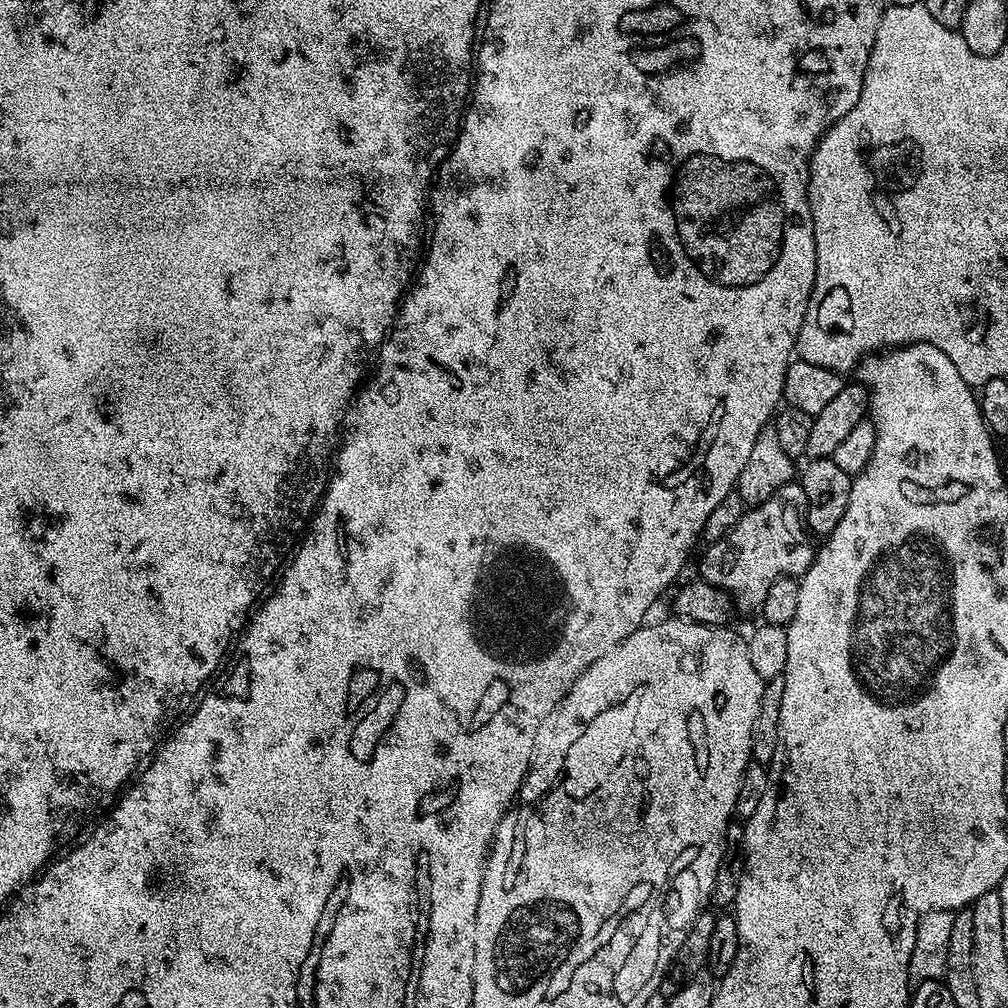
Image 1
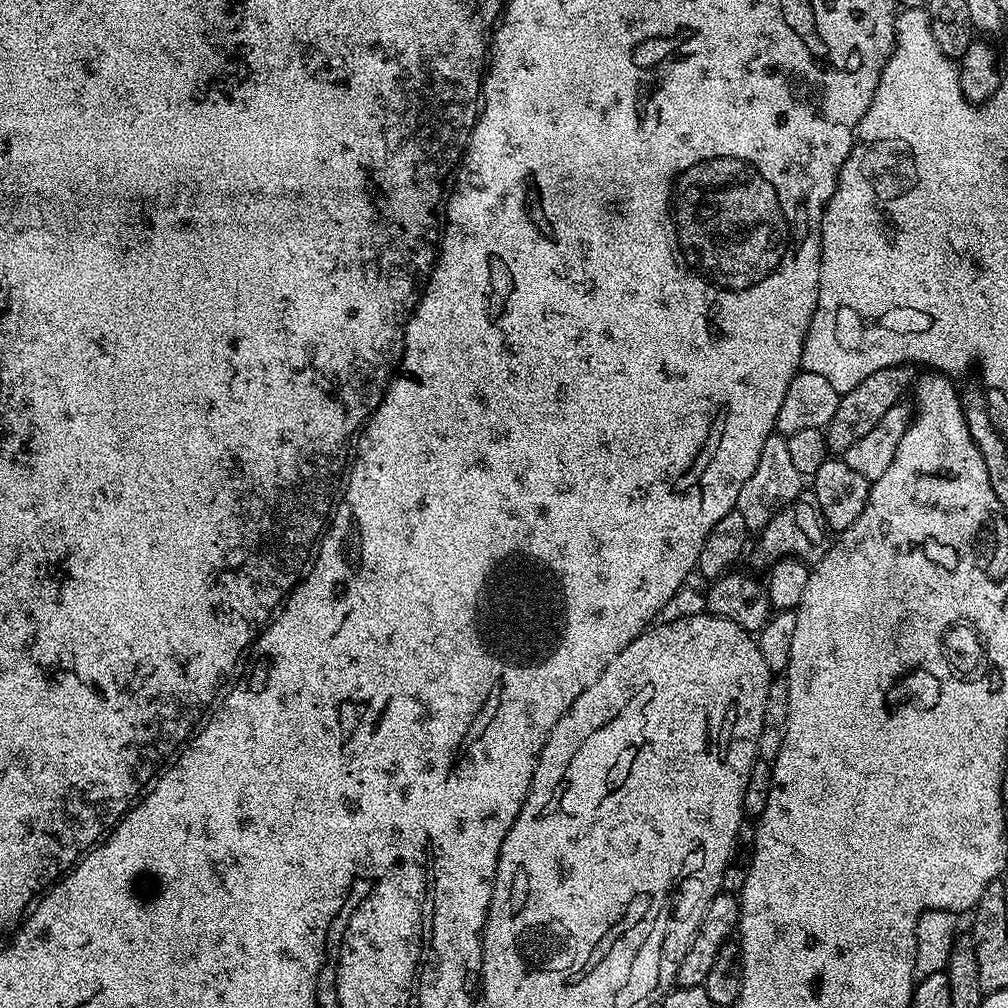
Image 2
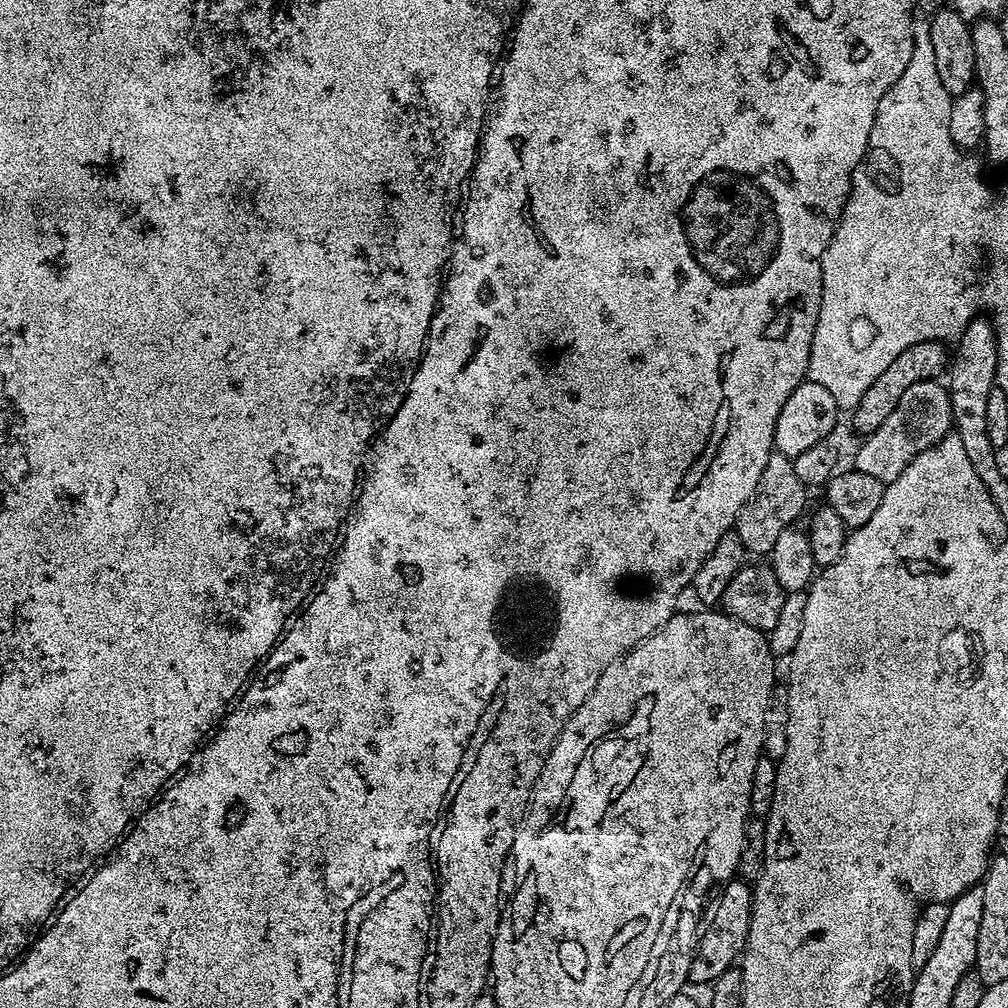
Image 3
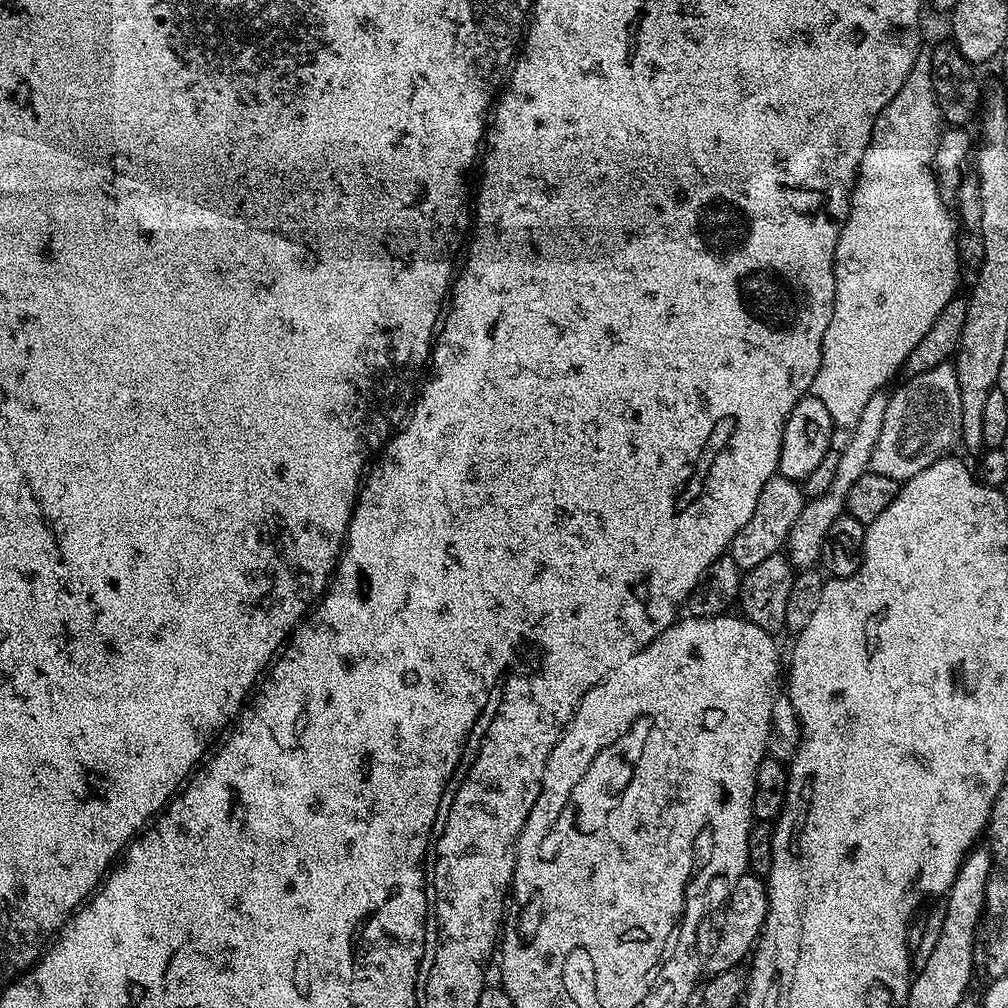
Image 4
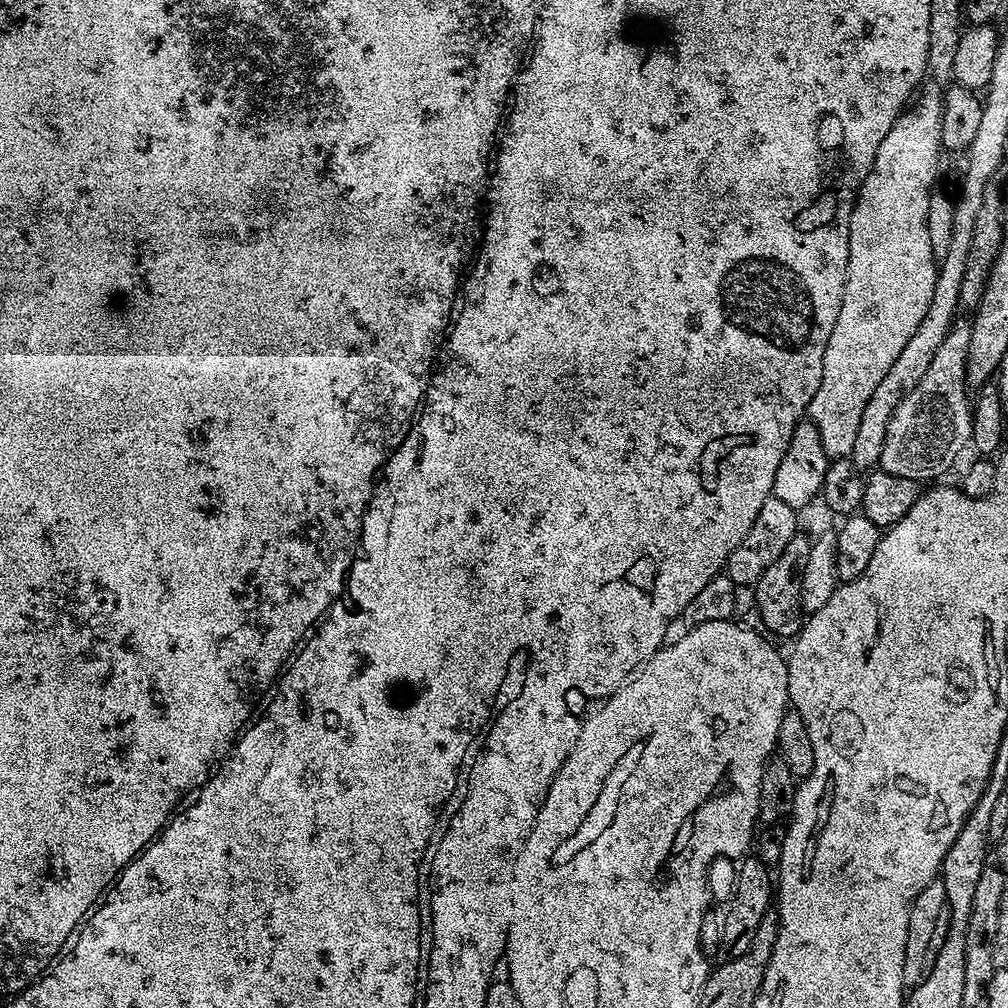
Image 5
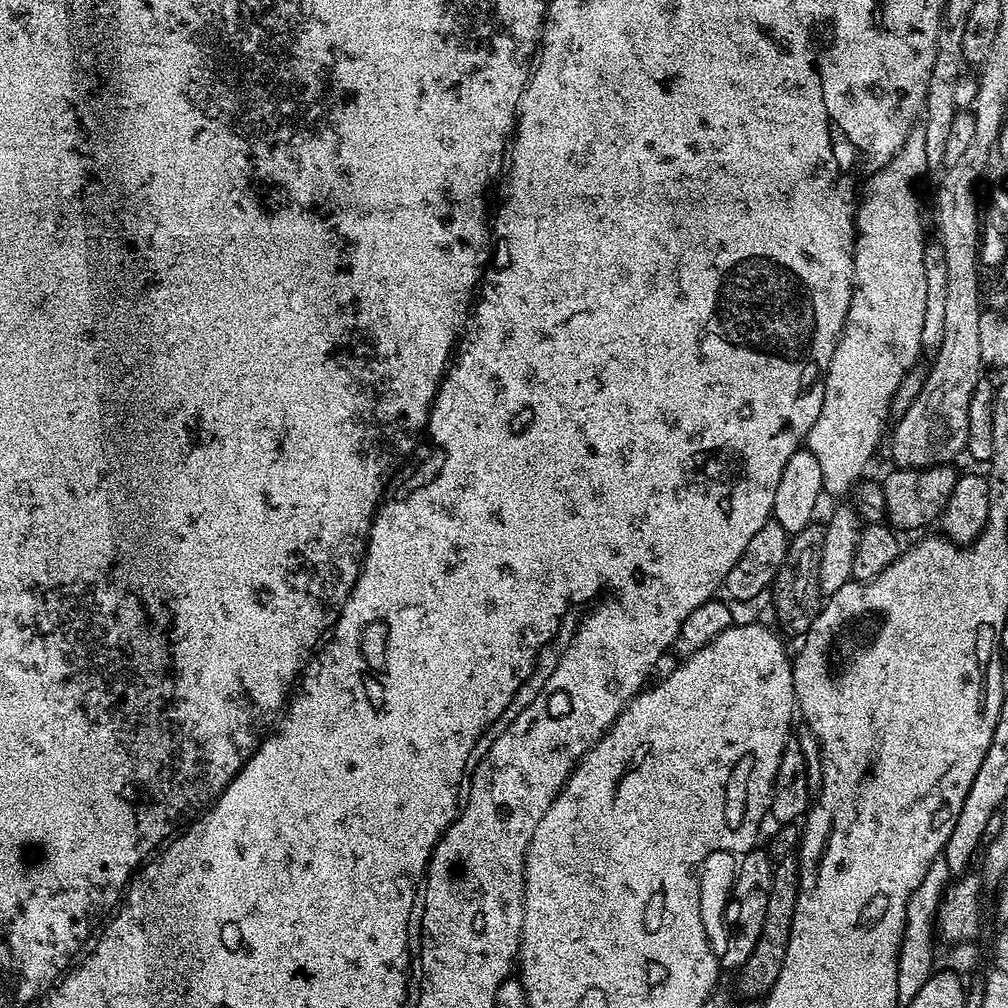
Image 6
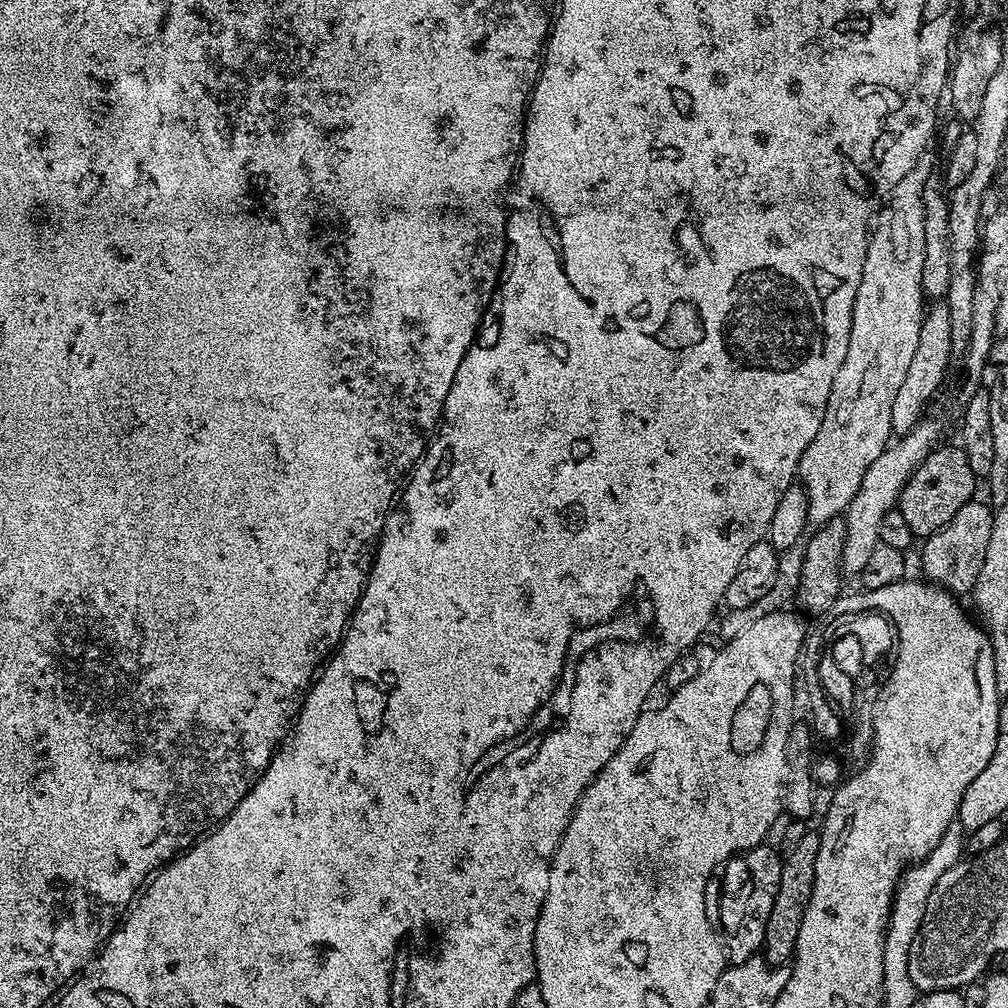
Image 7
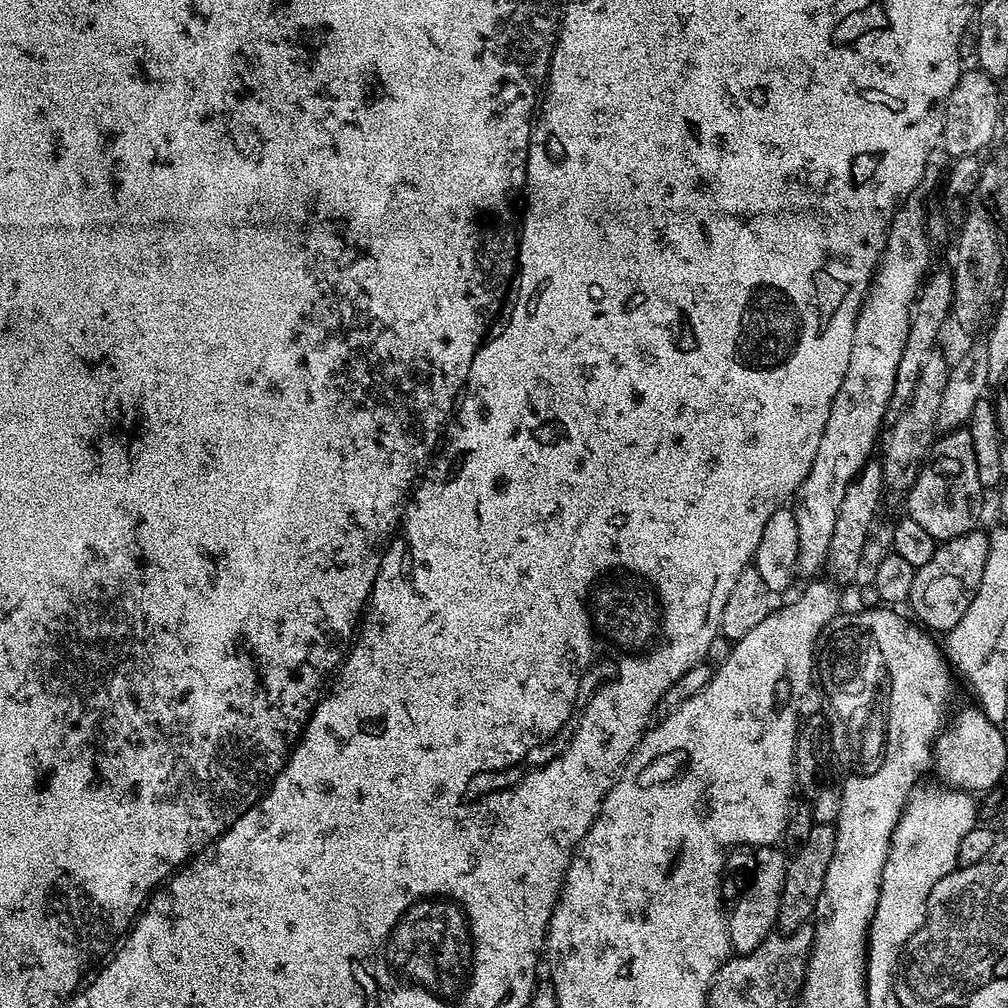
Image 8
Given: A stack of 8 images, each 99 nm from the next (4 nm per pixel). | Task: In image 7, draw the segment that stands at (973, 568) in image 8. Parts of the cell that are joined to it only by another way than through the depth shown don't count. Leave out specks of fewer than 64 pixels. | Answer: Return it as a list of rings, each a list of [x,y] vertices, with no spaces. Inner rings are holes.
[[[973,498],[946,525],[927,537],[922,548],[922,573],[929,581],[939,584],[954,594],[975,589],[977,578],[985,564],[987,547],[993,530],[993,509]]]

